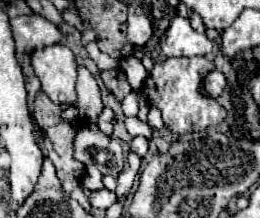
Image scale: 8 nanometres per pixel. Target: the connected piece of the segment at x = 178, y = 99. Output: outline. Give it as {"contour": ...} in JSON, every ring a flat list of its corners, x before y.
{"contour":[[195,56,195,58,167,58,165,62,155,64,153,70,149,72,141,90,147,102,161,110,163,122,173,134,187,134,187,132,201,132,205,128,215,128,227,118,227,110,215,98,209,98,207,94,201,92,205,76,213,70,215,70,213,60,205,56]]}

